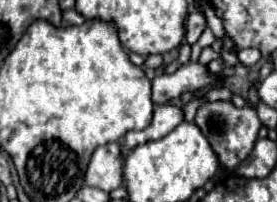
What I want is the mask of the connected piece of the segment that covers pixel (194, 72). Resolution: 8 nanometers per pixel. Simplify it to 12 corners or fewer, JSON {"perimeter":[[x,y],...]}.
{"perimeter":[[187,62],[153,80],[153,104],[167,104],[211,82],[207,66]]}

